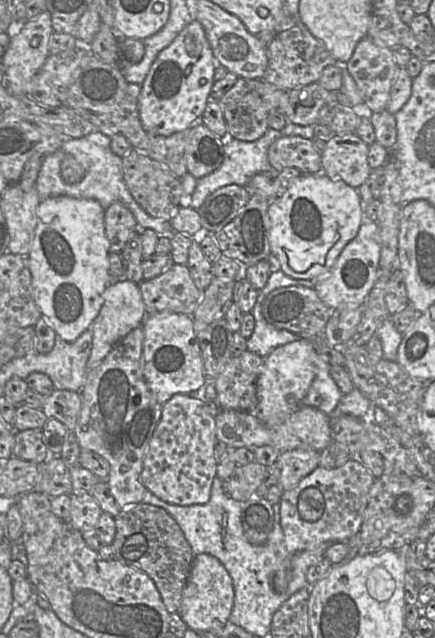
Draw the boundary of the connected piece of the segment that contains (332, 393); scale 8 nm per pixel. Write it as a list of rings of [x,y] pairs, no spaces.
[[[318,356],[315,359],[315,378],[300,406],[318,408],[330,417],[342,396],[342,392],[330,375],[329,363]]]

